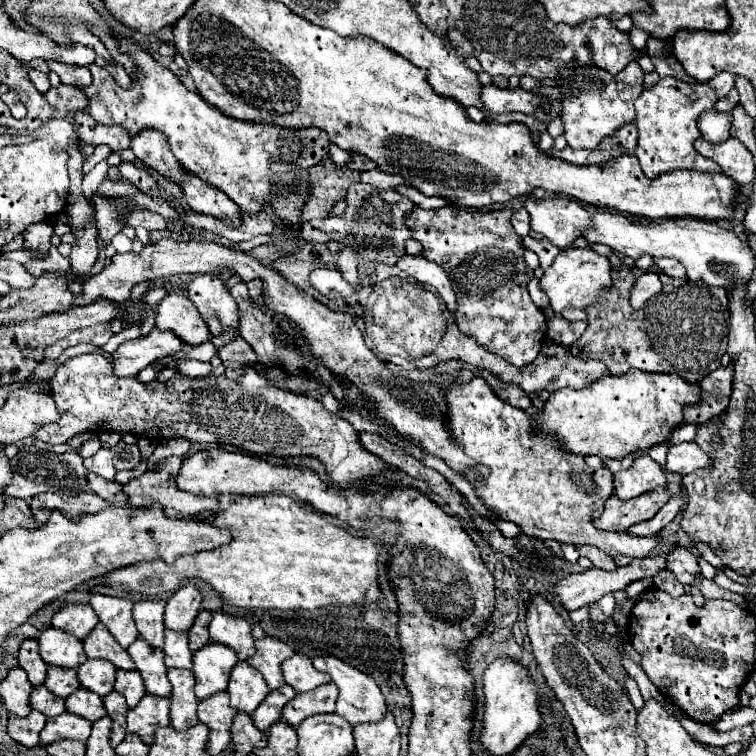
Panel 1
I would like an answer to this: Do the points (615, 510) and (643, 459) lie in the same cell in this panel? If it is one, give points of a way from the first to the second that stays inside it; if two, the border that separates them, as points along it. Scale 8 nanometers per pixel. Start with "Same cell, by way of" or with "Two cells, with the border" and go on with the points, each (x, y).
Two cells, with the border (615, 493), (618, 498), (626, 501), (660, 488), (665, 490), (667, 487)

